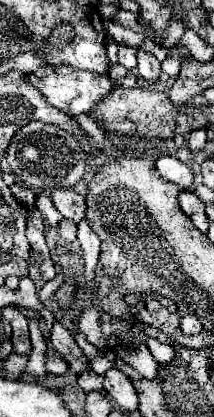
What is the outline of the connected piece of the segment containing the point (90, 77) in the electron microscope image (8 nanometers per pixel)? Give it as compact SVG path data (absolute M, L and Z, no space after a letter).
M41 66L35 72L31 72L27 78L47 98L51 106L73 116L85 114L87 110L91 110L91 106L95 106L95 102L99 102L99 98L103 98L103 94L109 94L113 88L107 74L95 74L87 70L77 70L71 66Z

